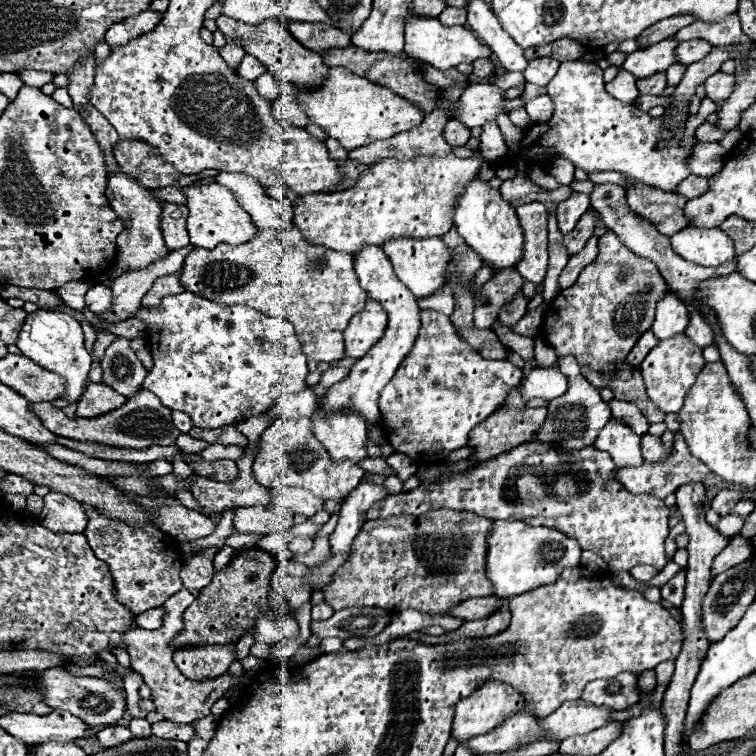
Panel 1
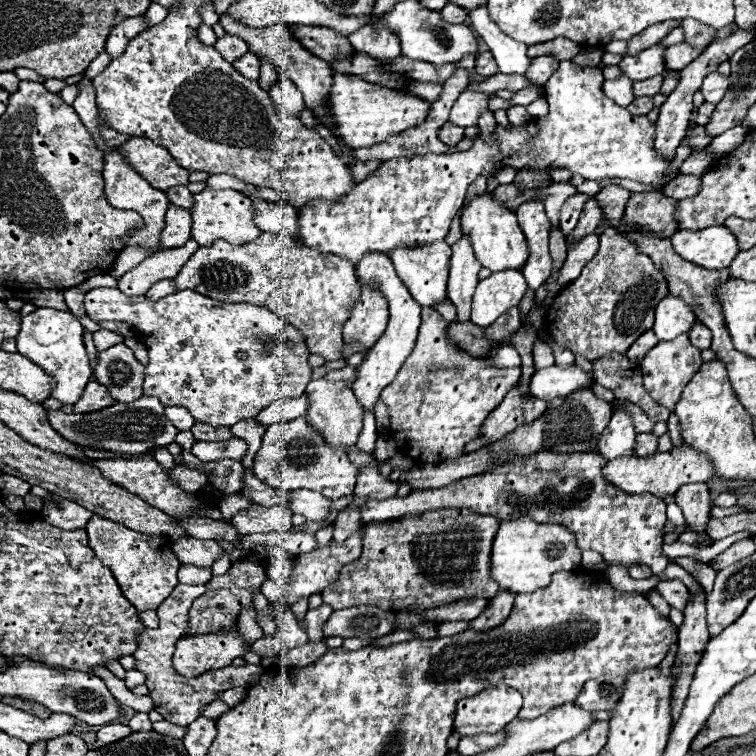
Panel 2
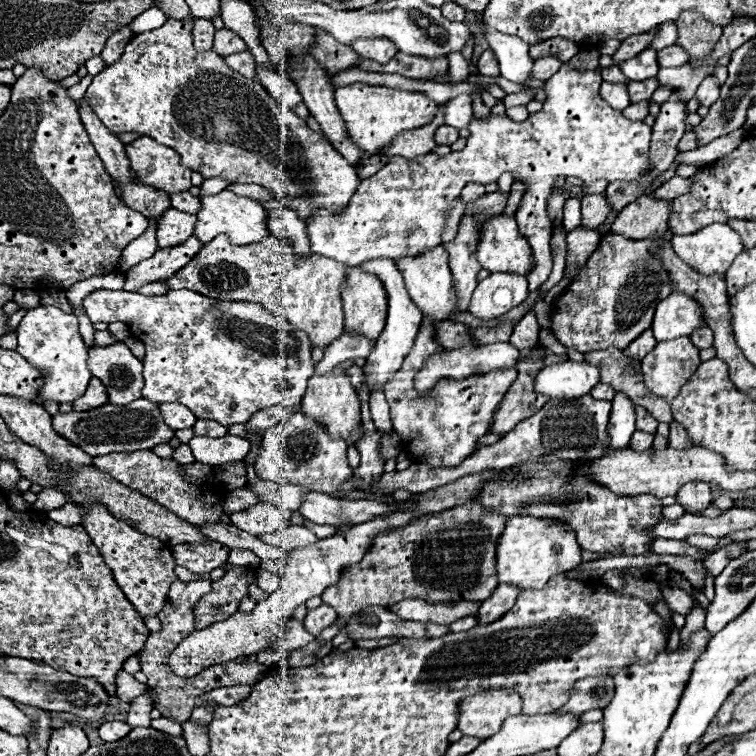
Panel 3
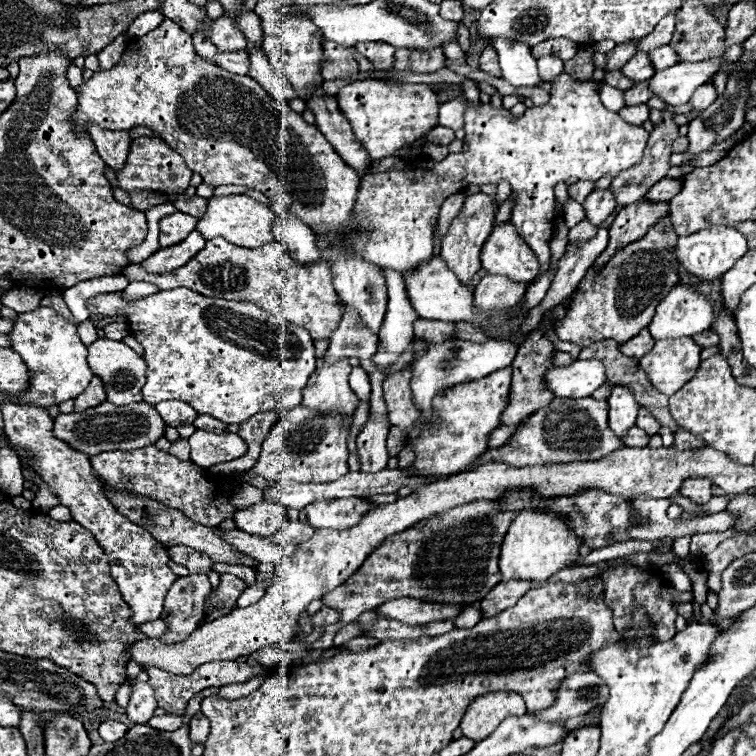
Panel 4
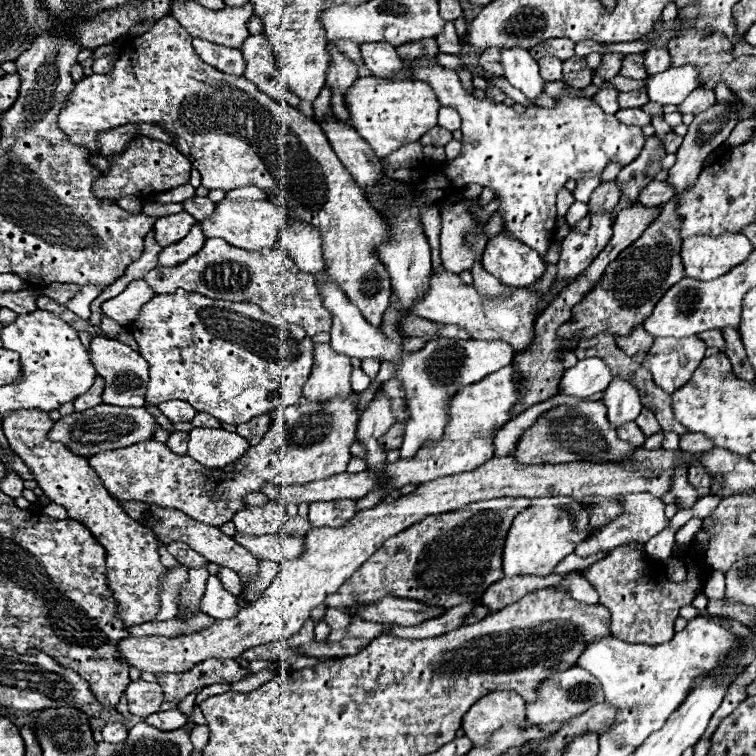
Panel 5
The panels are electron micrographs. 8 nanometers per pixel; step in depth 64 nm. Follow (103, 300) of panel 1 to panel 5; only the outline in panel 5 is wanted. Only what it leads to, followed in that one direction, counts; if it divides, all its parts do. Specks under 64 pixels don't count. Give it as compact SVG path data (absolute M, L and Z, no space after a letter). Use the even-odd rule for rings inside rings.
M176 290L174 294L156 294L152 300L148 300L142 308L140 308L140 318L136 318L136 322L132 322L132 334L140 348L139 353L146 362L150 364L150 382L146 386L146 402L150 404L160 404L166 400L186 400L190 402L198 412L208 412L212 414L216 420L224 422L224 424L244 424L248 420L252 420L254 416L260 414L268 414L270 410L282 408L282 406L292 406L302 398L302 386L308 380L308 374L312 372L312 362L314 362L314 344L310 340L308 334L304 334L304 330L300 330L300 326L292 326L290 322L284 322L284 318L272 318L270 314L266 314L264 310L260 310L254 304L246 304L246 302L226 302L226 300L214 300L214 298L206 298L200 296L196 292L186 292L186 290Z

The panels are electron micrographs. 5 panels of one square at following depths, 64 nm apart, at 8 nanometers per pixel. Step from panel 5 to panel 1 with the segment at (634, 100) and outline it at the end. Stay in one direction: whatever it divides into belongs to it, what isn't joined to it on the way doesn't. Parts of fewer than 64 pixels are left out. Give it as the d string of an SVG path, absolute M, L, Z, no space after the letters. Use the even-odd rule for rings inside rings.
M652 74L652 78L644 78L636 82L640 94L662 94L666 88L666 74Z

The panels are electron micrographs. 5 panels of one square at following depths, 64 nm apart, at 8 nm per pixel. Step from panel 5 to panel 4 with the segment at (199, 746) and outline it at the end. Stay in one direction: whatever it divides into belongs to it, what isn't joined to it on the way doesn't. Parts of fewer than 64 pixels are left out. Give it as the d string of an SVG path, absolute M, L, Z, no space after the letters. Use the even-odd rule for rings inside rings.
M194 714L190 718L190 738L196 740L196 742L204 742L206 736L210 732L210 726L208 726L208 718L204 718L204 714Z

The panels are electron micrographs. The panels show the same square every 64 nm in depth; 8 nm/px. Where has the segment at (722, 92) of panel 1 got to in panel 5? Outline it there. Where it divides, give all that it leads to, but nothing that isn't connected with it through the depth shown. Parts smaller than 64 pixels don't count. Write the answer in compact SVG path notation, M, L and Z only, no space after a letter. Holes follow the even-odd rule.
M696 88L682 104L680 104L680 114L700 114L708 110L716 102L716 96L712 90Z

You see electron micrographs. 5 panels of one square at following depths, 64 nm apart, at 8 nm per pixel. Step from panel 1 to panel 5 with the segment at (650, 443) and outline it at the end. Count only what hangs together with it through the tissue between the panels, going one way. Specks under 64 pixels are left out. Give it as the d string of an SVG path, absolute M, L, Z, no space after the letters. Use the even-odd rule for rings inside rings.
M628 422L624 424L622 428L616 430L618 436L624 440L624 442L630 442L632 446L642 446L646 442L646 436L642 434L642 430L636 426L636 422Z

